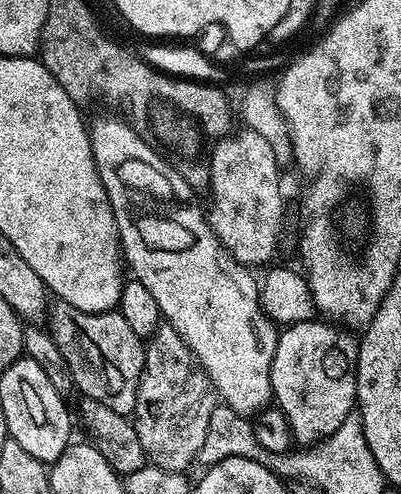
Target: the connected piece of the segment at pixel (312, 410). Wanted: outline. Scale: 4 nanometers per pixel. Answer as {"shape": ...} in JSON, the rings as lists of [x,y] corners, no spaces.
{"shape":[[[314,318],[288,325],[280,331],[277,350],[271,363],[270,382],[274,403],[289,418],[292,437],[300,445],[319,443],[341,426],[348,414],[354,411],[356,394],[356,366],[359,360],[358,337],[339,332],[336,323]]]}

